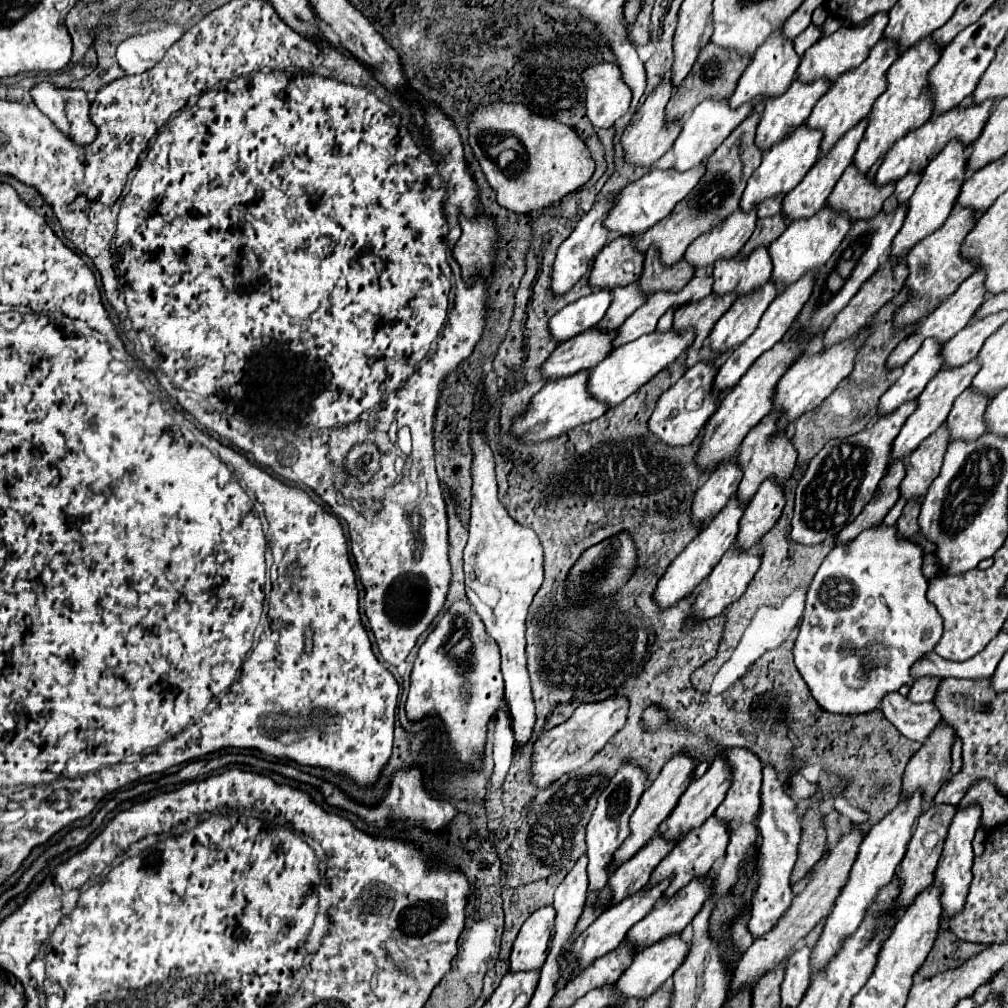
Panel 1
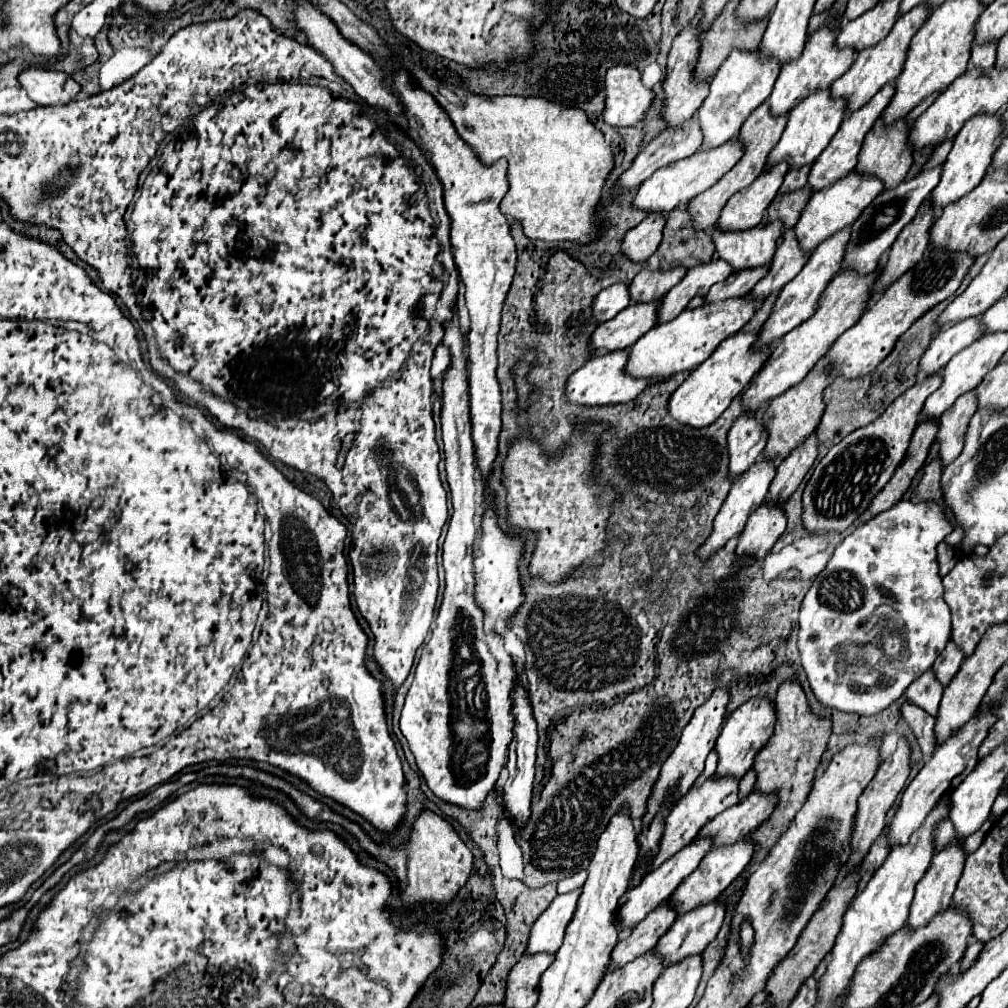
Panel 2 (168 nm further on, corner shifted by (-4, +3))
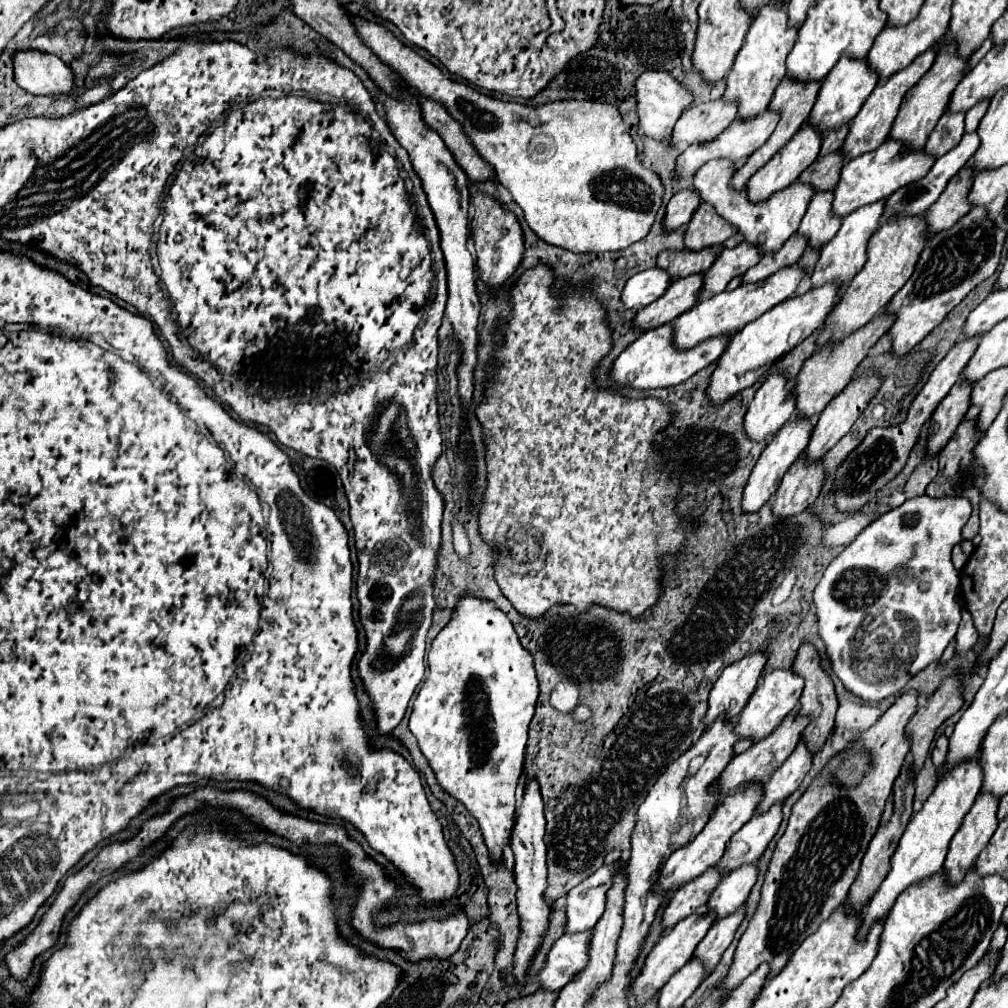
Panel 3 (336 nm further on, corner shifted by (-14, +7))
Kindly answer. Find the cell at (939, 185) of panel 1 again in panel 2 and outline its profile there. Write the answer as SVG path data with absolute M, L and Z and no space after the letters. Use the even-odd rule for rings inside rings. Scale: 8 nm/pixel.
M984 115L984 117L972 117L966 121L966 125L960 129L960 133L954 139L952 151L948 153L944 165L942 165L942 175L938 185L930 193L930 203L934 209L944 209L952 201L962 199L966 193L970 193L986 175L992 155L998 149L1002 137L1002 123L998 115Z

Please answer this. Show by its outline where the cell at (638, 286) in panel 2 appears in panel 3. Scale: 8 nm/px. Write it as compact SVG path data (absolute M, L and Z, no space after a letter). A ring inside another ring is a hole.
M708 247L700 251L674 251L674 253L662 253L658 255L658 267L666 269L674 279L688 277L694 273L704 273L712 261L716 261L716 253L720 253L720 247Z

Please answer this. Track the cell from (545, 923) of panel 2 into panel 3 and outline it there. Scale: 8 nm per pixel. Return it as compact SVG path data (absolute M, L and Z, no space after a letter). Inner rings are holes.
M622 861L602 865L594 875L590 875L586 881L570 889L566 897L568 899L566 933L580 933L580 931L592 929L596 921L604 915L606 893L612 887L614 875L618 873L620 865Z

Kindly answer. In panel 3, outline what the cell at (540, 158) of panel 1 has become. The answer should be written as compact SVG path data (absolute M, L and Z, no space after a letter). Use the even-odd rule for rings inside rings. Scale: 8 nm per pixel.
M352 17L360 37L370 49L386 61L394 71L404 75L404 81L420 91L424 97L444 103L450 115L464 127L478 153L494 165L496 177L502 187L510 189L514 201L524 211L528 227L548 245L568 249L572 253L604 253L620 251L644 239L662 205L664 187L656 171L642 165L638 149L624 125L620 111L606 103L596 101L554 101L542 107L526 107L512 101L486 97L464 83L450 81L436 65L422 59L410 47L402 45L386 27Z

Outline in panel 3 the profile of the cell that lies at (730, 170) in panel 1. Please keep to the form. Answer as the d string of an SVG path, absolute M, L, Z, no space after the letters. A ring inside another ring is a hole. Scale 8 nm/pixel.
M788 75L782 79L782 83L778 85L778 89L776 89L776 93L774 93L774 99L772 99L772 103L770 103L770 109L780 111L778 127L774 129L774 133L770 135L770 139L768 139L758 151L754 151L754 153L748 157L748 161L744 163L744 167L740 167L740 169L736 171L736 175L734 175L734 179L732 179L732 185L734 185L736 189L742 189L744 183L760 169L760 165L768 163L768 161L772 159L772 155L774 155L778 149L782 149L782 147L788 143L788 139L800 129L800 125L808 119L808 113L812 111L812 105L816 103L816 93L818 93L818 91L820 91L820 81L792 81L792 77L788 77Z

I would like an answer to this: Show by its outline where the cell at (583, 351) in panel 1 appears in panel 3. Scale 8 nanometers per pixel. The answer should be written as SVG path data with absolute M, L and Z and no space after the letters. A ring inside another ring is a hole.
M704 273L676 279L660 299L636 313L634 327L646 331L674 321L678 315L696 305L696 289L700 289L700 285L704 285Z

